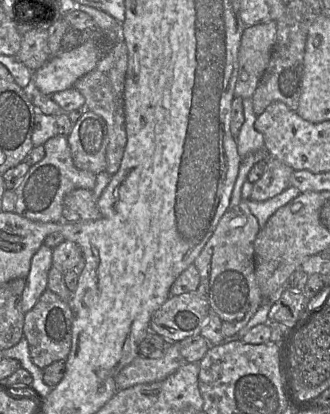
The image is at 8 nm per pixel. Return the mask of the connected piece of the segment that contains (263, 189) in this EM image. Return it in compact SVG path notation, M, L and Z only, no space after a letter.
M269 156L264 159L266 168L262 177L253 183L249 199L266 201L282 193L291 186L290 178L294 169L284 162Z

